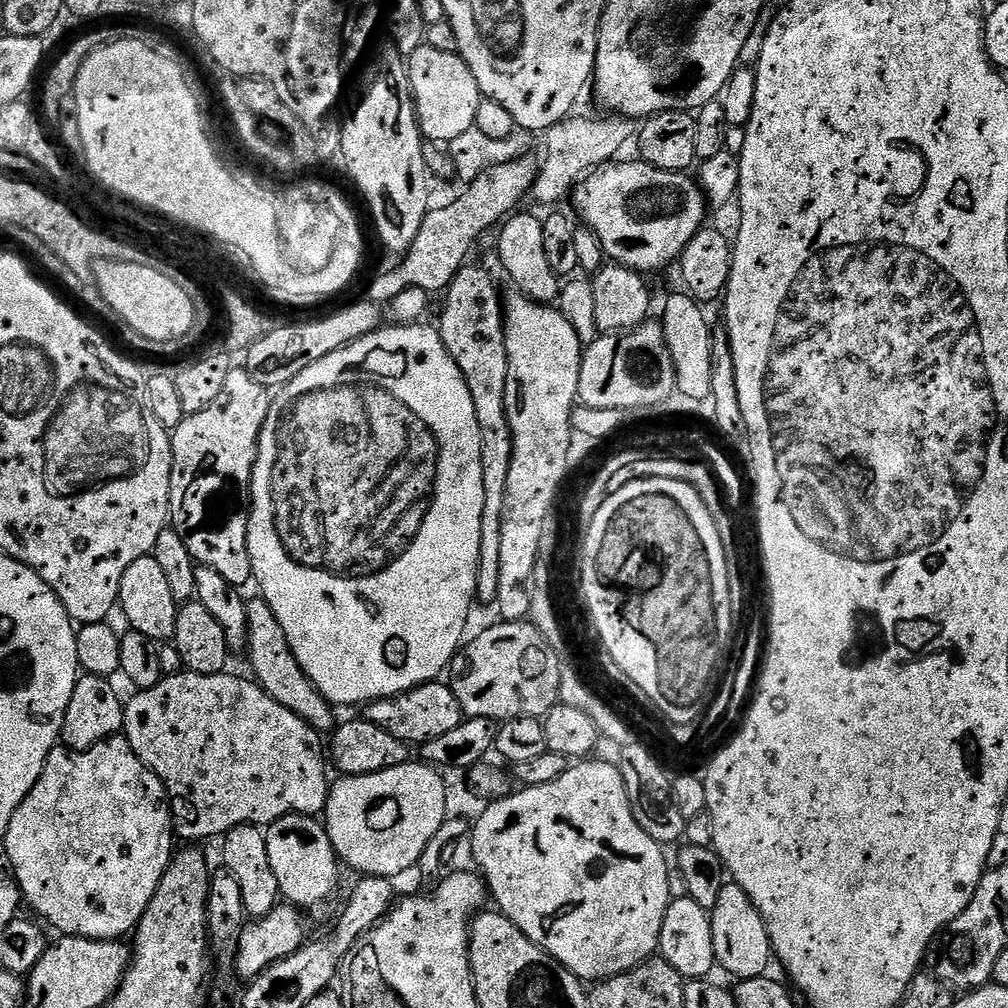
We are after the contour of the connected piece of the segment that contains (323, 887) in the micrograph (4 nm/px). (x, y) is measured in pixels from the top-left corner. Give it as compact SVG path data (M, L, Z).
M293 814L278 818L267 825L264 837L266 854L270 854L270 867L274 869L274 878L278 878L281 897L289 905L301 910L316 908L335 894L342 868L325 825L316 816Z

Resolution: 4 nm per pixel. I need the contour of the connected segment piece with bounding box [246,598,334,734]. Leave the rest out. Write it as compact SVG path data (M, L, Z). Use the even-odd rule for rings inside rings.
M263 598L247 601L246 622L248 623L248 646L246 657L252 663L251 675L274 702L282 702L286 710L294 710L298 718L302 718L315 732L328 734L333 731L333 705L324 699L324 695L313 686L310 678L298 666L298 658L290 650L286 642L286 634L282 634L282 626L278 626L278 618L274 618L274 610Z

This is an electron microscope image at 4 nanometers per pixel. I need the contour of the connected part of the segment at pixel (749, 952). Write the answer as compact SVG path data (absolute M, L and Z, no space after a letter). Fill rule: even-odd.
M725 883L722 894L718 894L718 902L710 910L712 933L714 934L714 954L716 963L725 968L737 981L769 975L768 967L774 964L774 953L770 934L766 930L766 922L760 911L750 902L750 894L742 890L742 886Z

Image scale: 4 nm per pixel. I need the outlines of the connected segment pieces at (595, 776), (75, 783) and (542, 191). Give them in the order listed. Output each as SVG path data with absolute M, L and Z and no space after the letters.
M588 758L583 762L573 763L564 774L552 782L532 787L524 786L502 800L491 801L485 812L474 820L474 827L470 832L471 840L472 856L480 863L478 871L484 878L491 899L493 901L496 899L495 907L514 926L518 926L518 930L522 930L522 934L526 934L530 942L534 942L542 950L550 953L559 964L566 966L566 970L573 972L580 981L599 982L608 980L611 976L620 976L623 972L629 972L657 955L662 922L666 918L669 904L673 901L668 881L670 864L669 861L668 864L664 861L665 849L658 842L654 842L654 838L650 838L650 834L646 834L642 826L638 826L619 768L595 758Z
M123 735L111 736L87 748L84 752L73 752L71 748L57 746L46 758L46 766L30 794L14 810L14 818L10 818L10 830L6 830L6 838L2 841L3 855L7 856L12 875L15 876L26 904L33 908L48 924L53 924L64 936L84 936L88 940L119 941L124 935L131 933L144 917L144 911L150 906L158 886L168 869L168 863L174 855L174 821L170 811L168 791L162 781L154 775L147 766L140 761L138 754L130 746L130 742Z
M576 114L548 130L544 160L541 159L540 162L540 169L532 191L533 198L535 197L542 204L552 204L548 206L557 205L554 203L562 199L566 200L577 184L580 184L588 176L589 172L595 171L601 165L617 159L619 157L617 155L623 150L624 146L631 141L632 143L637 141L644 129L644 123L639 117L613 115L607 118L608 120L596 121Z

